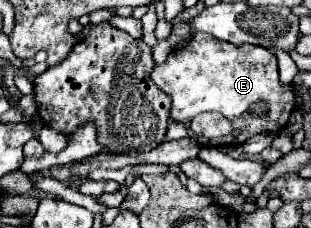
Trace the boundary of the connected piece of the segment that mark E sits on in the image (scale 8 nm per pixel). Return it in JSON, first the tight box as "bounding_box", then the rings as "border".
{"bounding_box":[150,32,294,146],"border":[[[198,32],[184,46],[174,48],[166,62],[152,70],[150,78],[172,98],[170,118],[182,122],[188,128],[188,134],[202,146],[206,144],[206,138],[200,138],[190,130],[190,120],[200,112],[224,114],[236,132],[220,140],[220,144],[236,146],[260,132],[280,132],[294,110],[294,90],[280,84],[276,56],[272,52],[254,44],[234,46],[206,32]]]}

